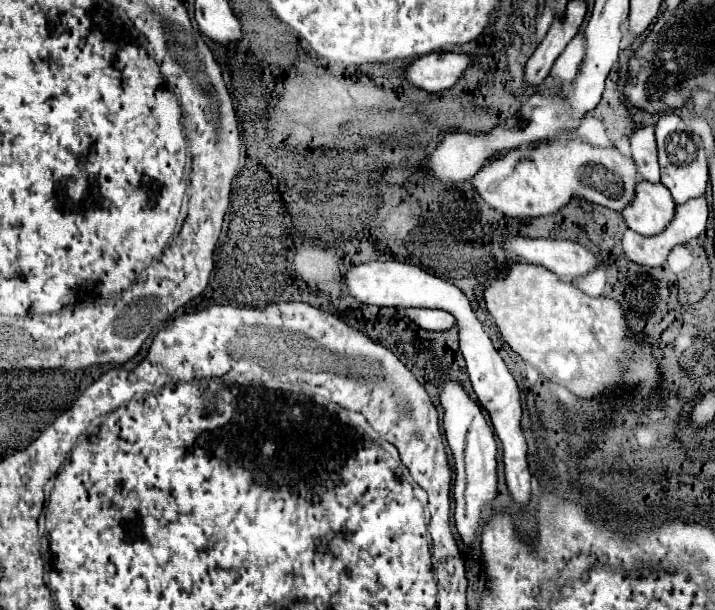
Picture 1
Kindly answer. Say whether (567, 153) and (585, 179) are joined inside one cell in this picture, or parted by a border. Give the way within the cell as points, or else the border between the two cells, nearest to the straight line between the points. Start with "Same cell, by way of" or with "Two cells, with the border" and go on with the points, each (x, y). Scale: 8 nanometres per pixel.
Same cell, by way of (579, 172)

